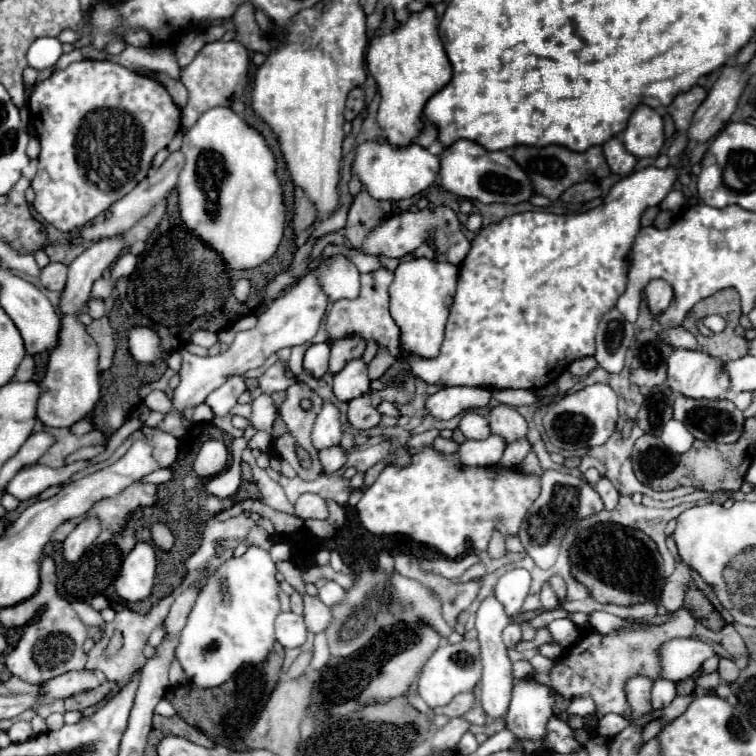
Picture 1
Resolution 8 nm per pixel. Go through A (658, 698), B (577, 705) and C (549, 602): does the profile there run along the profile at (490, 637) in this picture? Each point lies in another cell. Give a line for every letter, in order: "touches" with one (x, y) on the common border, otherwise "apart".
A: apart
B: apart
C: apart

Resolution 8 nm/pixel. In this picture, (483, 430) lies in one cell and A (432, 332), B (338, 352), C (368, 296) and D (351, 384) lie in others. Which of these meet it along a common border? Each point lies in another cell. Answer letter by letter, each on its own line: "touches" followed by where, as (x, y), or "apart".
A: apart
B: apart
C: apart
D: apart

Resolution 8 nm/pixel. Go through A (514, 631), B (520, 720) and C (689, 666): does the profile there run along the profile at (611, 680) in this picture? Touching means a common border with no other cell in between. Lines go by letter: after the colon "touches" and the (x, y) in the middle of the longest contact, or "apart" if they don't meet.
A: apart
B: touches (546, 684)
C: touches (660, 645)

